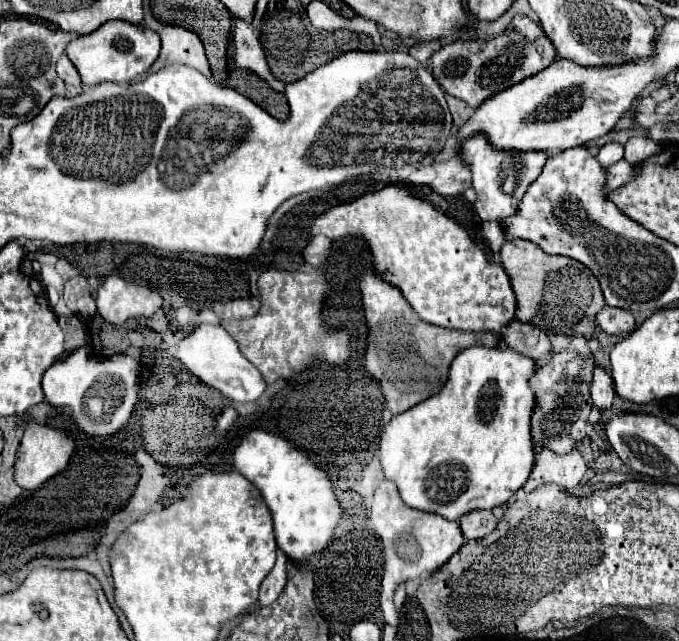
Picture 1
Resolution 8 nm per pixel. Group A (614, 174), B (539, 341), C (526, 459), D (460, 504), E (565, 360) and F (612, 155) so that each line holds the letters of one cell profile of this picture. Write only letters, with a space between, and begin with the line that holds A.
A
B
C D
E
F

